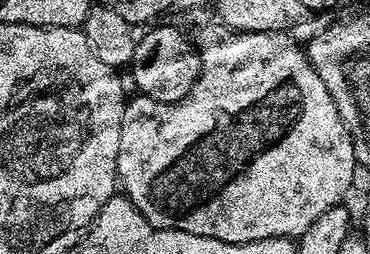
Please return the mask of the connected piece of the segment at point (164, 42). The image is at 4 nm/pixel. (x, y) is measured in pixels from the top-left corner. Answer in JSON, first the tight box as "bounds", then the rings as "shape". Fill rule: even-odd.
{"bounds":[129,23,199,104],"shape":[[[160,23],[146,29],[147,33],[138,37],[135,53],[129,65],[129,73],[135,79],[135,84],[142,95],[153,98],[157,102],[176,104],[193,86],[199,77],[199,50],[169,25]],[[159,27],[160,28],[155,28]]]}

